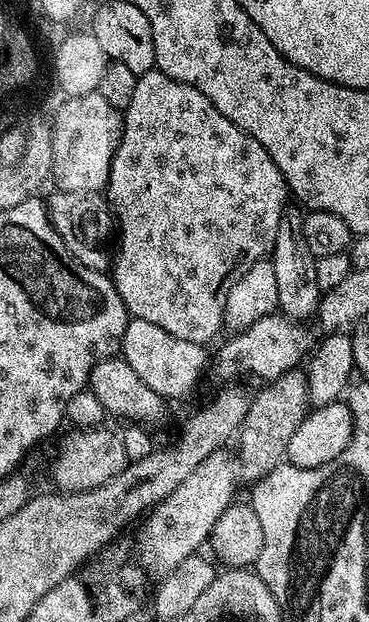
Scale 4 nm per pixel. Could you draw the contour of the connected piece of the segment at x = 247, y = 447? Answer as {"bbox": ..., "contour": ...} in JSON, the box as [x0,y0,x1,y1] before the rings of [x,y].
{"bbox":[237,369,309,484],"contour":[[[302,369],[287,370],[281,376],[270,379],[267,386],[258,395],[254,395],[249,412],[245,416],[243,426],[239,429],[237,443],[239,442],[239,454],[237,453],[237,474],[247,484],[254,484],[287,457],[289,448],[289,436],[301,424],[301,420],[309,413],[307,400],[307,375]]]}

